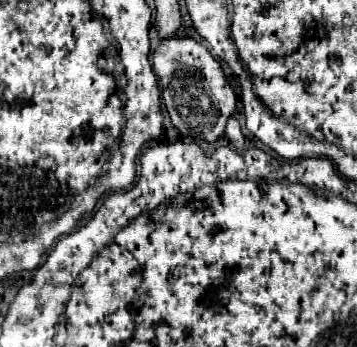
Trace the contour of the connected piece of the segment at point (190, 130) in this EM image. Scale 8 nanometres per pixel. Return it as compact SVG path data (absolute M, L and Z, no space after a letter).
M190 37L162 39L154 57L154 73L162 83L162 99L170 113L172 125L182 137L198 143L216 143L226 135L228 117L236 111L236 95L226 83L220 63L208 53L208 49Z

